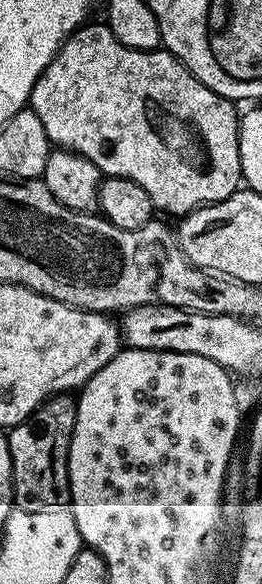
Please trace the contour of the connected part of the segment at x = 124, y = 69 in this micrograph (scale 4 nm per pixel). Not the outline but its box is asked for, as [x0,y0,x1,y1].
[28,21,241,217]

